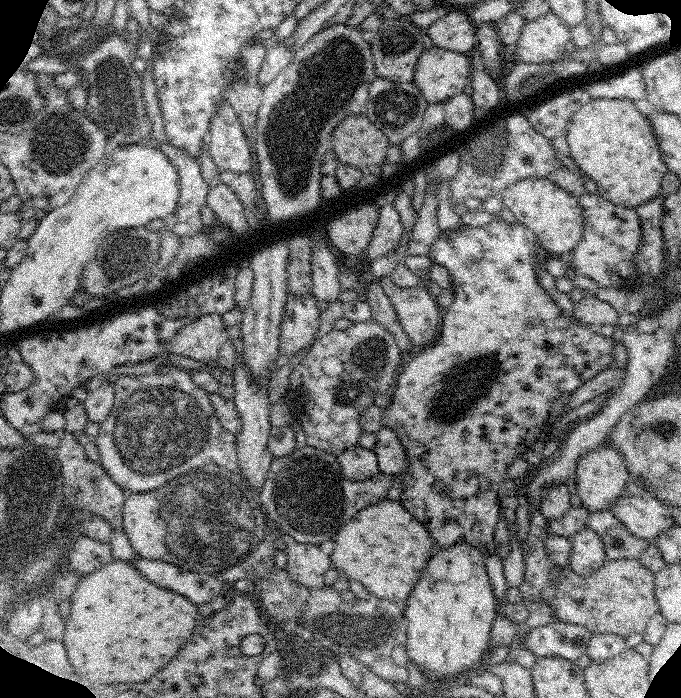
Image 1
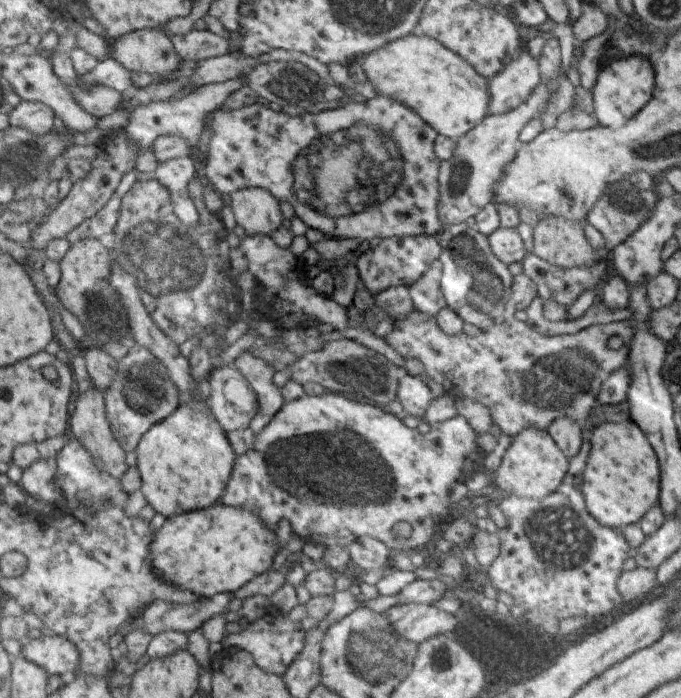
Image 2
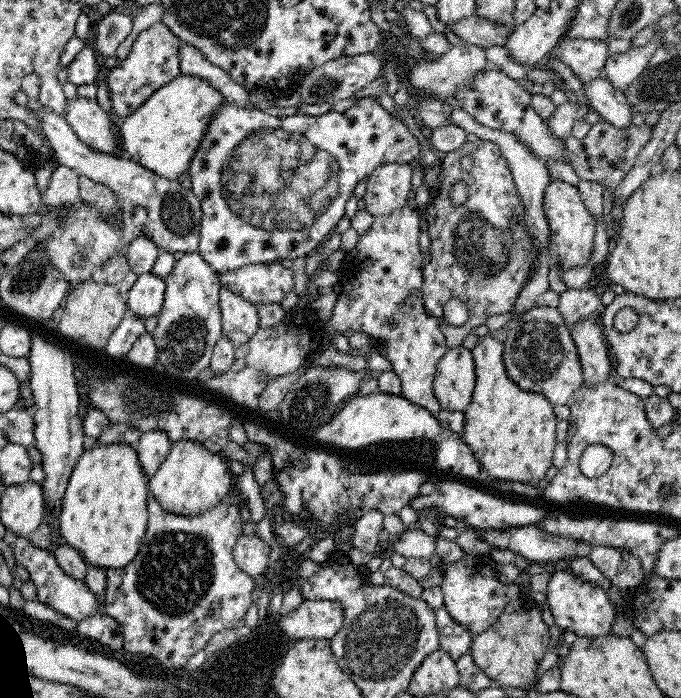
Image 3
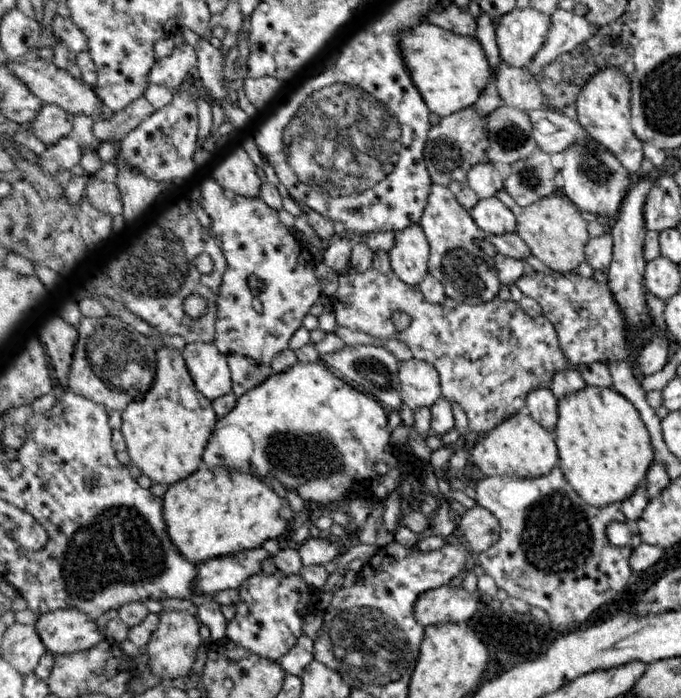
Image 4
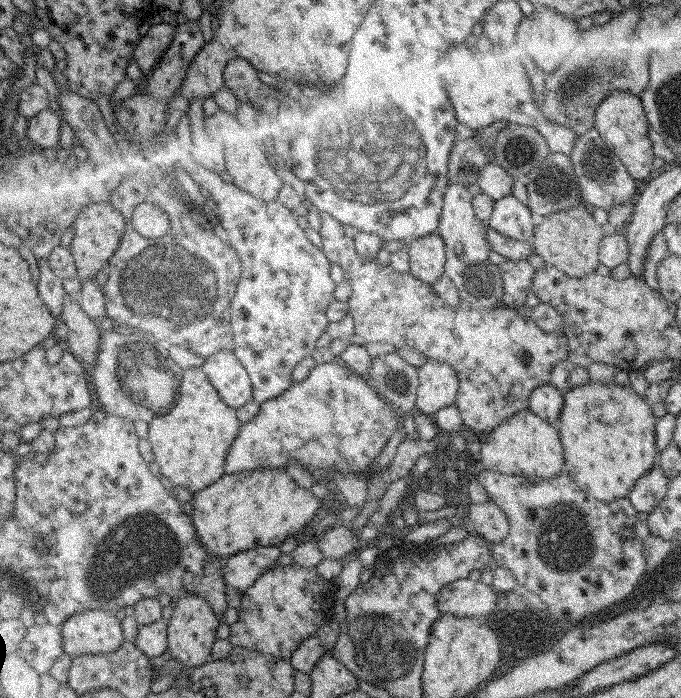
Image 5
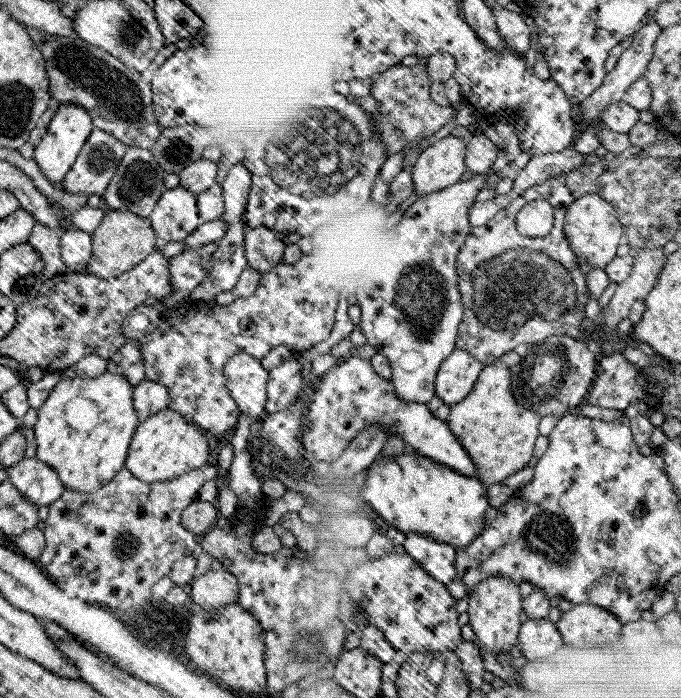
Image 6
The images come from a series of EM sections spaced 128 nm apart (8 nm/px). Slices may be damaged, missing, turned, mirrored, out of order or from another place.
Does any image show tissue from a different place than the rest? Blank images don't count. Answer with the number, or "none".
none

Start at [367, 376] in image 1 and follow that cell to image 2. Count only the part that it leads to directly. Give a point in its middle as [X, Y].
[344, 367]

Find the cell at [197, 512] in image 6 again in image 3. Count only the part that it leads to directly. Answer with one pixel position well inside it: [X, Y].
[251, 555]

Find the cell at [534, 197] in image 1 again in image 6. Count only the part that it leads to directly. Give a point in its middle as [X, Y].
[164, 445]

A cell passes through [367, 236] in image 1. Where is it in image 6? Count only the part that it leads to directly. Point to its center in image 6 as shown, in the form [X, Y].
[262, 249]

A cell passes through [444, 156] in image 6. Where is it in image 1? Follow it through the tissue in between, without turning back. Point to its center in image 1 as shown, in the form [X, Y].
[201, 339]

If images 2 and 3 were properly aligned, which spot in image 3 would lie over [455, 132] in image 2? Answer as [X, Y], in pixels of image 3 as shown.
[175, 174]

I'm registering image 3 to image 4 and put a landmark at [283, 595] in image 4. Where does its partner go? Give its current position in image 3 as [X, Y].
[453, 566]

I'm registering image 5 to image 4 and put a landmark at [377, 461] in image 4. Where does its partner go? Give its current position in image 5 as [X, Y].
[389, 464]

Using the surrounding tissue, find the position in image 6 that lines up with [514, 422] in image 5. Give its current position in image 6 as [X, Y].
[173, 424]

